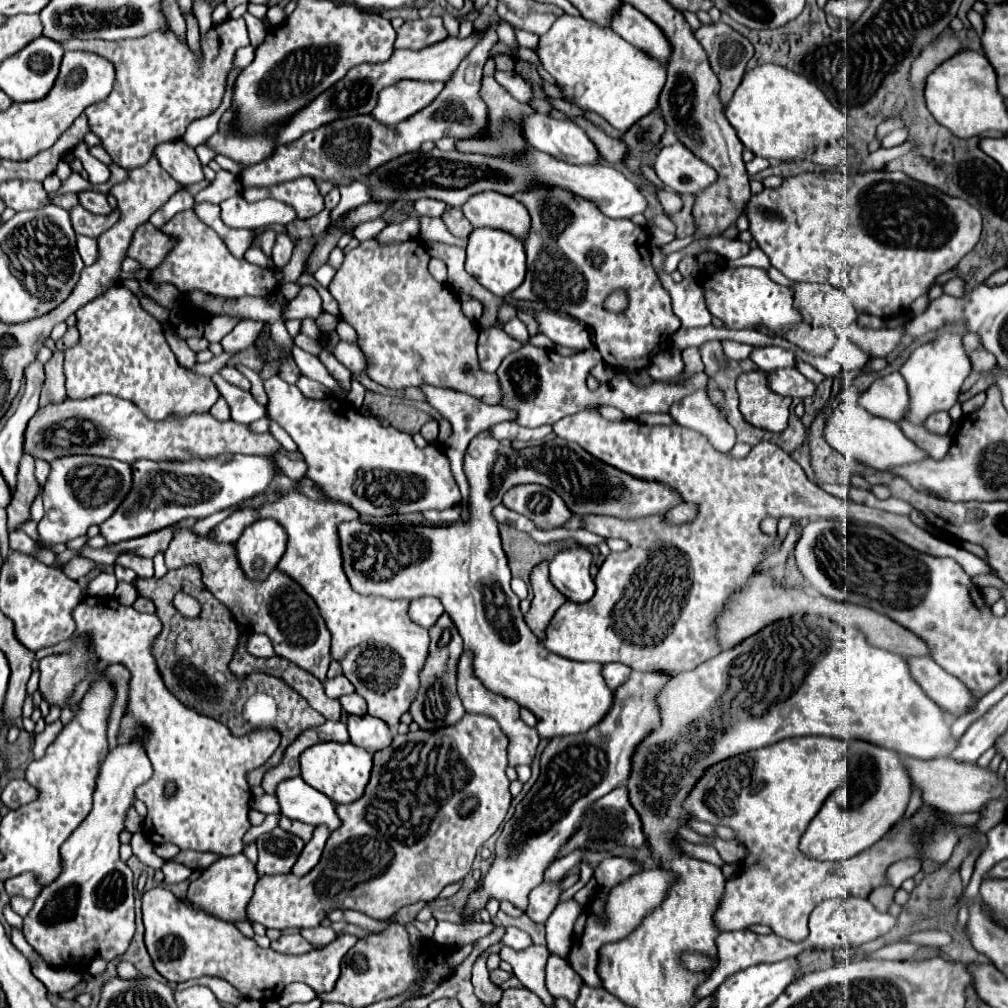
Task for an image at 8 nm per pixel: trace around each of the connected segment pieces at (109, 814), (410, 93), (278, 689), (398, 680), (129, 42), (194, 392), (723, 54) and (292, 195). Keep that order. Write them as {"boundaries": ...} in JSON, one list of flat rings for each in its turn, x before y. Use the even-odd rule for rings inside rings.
{"boundaries":[[[127,744,117,746,111,750,99,770,97,786,93,794,93,810,89,816,81,822,81,826,67,838,67,842,61,846,61,876,53,880,53,884,47,884,41,894,35,898,35,906,31,912,23,918,23,934,25,940,33,946,33,950,39,954,39,958,57,970,63,968,87,968,93,960,101,958,105,962,119,960,135,934,135,912,133,912,133,872,131,868,121,862,119,858,119,832,125,828,123,820,127,814,127,808,135,800,135,788,143,782,147,782,153,774,151,762,143,750,143,746]],[[401,80,381,90,381,96,377,98,377,108,373,108,371,116,385,126,399,124,401,120,407,120,409,116,429,106,441,90,443,82]],[[189,564,179,570,169,570,163,578,147,578,147,580,135,578,133,586,139,596,153,600,153,604,157,608,155,614,159,616,163,630,157,634,157,640,153,640,151,652,157,660,157,668,161,672,161,678,163,678,167,690,177,700,181,700,185,706,193,708,199,714,207,714,207,716,219,720,235,736,241,736,241,734,249,732,249,724,245,724,245,718,243,718,245,700,253,692,269,692,269,696,277,696,277,704,281,704,281,712,277,712,275,728,281,732,281,744,279,744,277,752,273,752,273,756,261,768,255,768,247,776,251,786,259,786,263,774,281,762,285,748,305,728,321,726,325,722,325,718,319,712,315,712,313,708,309,708,309,704,305,700,301,700,301,696,297,692,293,692,287,684,283,684,283,680,277,680,273,676,259,674,259,672,249,674,245,678,237,678,229,670,229,662,233,660,237,646,239,646,239,628,237,628,237,622,233,620,229,608,225,608,221,602,217,602,215,596,201,582,201,570,197,564],[177,592,185,592,201,604,201,614,197,618,193,618,193,620,185,618,175,610,175,606,171,602]],[[285,474,277,476,269,492,285,488,285,500,273,500,273,504,265,504,265,508,245,508,245,512,235,512,215,526,211,534,219,542,233,544,245,526,253,524,253,518,275,518,281,526,285,526,289,542,279,562,281,572,297,580,317,602,321,616,325,618,325,624,333,636,331,656,343,666,343,674,351,680,355,692,365,698,367,714,387,722,393,728,399,724,401,716,409,712,409,706,419,688,419,670,427,658,429,632,409,618,407,600,361,596,351,588,341,566,343,560,337,526,345,520,357,520,359,514,345,504,309,500,307,496,301,496,293,484,297,484,297,480,291,480]],[[227,18,225,22,211,26,209,32,205,32,201,36,201,42,199,42,201,54,199,56,187,46,187,40,179,38,171,28,169,28,169,32,149,32,147,36,125,38,125,40,117,40,117,42,105,42,105,40,85,42,85,40,73,38,73,40,67,40,63,48,99,54,99,56,111,60,111,64,115,66,115,84,113,84,111,94,103,102,91,104,83,114,87,116,89,130,95,136,99,136,101,146,107,150,113,164,117,164,125,170,133,170,133,168,143,166,151,158,151,152,157,144,181,138,193,120,205,118,221,106,227,78,233,70,235,52,247,44,249,44,249,36,247,36,245,20,243,18]],[[113,286,77,312,77,330,79,342,65,350,65,388,69,398,91,398,103,392,119,396,133,402,149,420,165,420,169,416,185,418,191,414,209,412,211,406,219,400,219,390,209,376,195,374,193,370,181,366,171,352,161,324,147,314,133,292,121,286]],[[723,22,701,24,695,38,709,56,709,64,721,82,719,98,727,104,741,84,745,66,753,56,753,44]],[[299,176,289,182,279,182,273,186,261,186,261,188,243,188,243,198,247,202,257,202,263,198,279,200,291,208,295,208,297,218,305,220,315,214,319,214,325,204,323,196,317,188,317,184,309,176]]]}

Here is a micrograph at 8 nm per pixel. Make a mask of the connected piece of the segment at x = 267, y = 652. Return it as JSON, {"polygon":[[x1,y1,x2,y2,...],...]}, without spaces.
{"polygon":[[253,632,253,634,247,634,247,642,245,642,245,648,251,656,257,656,257,658,271,658,275,652,273,652,273,644,269,637,265,634,259,634]]}

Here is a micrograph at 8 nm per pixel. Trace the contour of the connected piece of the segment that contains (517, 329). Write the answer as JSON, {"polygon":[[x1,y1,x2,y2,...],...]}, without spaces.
{"polygon":[[513,318,513,320,509,320,505,326,503,326,503,330,509,334,509,336,513,336,515,340,529,340,529,334,527,334,527,328,525,328,525,324,519,320,519,318]]}

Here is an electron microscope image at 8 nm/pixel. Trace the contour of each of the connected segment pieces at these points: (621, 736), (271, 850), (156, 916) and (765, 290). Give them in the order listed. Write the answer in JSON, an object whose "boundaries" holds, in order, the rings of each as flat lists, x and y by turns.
{"boundaries":[[[631,672,613,692,613,708,609,708,605,720,589,728,589,732,555,736,547,744,541,754,541,776,515,806,513,818,503,826,497,840,497,858,485,876,483,888,469,898,465,916,485,908,489,898,509,900,525,912,529,892,543,882,545,868,581,824,583,810,629,778,631,756,637,744,659,724,659,710,653,702,667,680,669,676,661,676,661,672]],[[275,828,267,834,261,834,257,840,257,874,259,876,275,876,275,874,289,874,293,864,297,862,305,842,289,834,281,828]],[[153,888,143,894,143,924,147,952,155,970,167,978,167,982,179,984,191,978,217,976,235,986,245,998,259,1002,277,1000,283,988,292,982,309,984,316,994,329,992,339,978,343,956,357,942,355,936,343,934,323,950,285,956,271,948,257,946,257,942,243,936,235,924,187,906,165,888]],[[723,268,717,270,713,276,701,276,701,286,705,288,709,312,721,318,727,328,741,330,751,328,755,324,763,324,771,330,779,330,783,326,803,322,803,318,795,310,793,292,787,286,775,284,761,268]]]}

